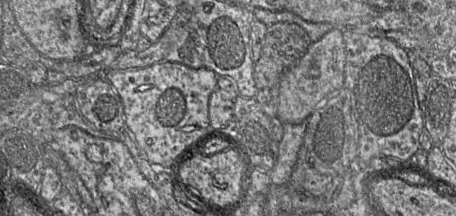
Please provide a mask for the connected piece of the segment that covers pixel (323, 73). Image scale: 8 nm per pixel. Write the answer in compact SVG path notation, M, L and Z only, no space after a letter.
M334 28L320 40L311 43L302 58L281 77L277 116L283 123L300 124L306 122L312 112L333 92L345 85L346 45L343 28Z

